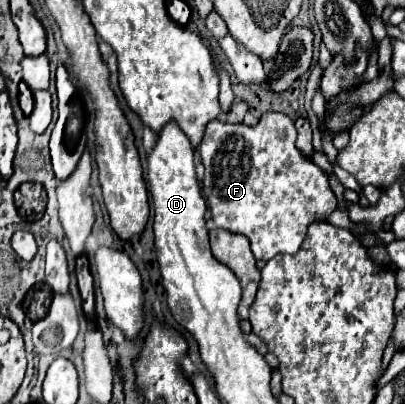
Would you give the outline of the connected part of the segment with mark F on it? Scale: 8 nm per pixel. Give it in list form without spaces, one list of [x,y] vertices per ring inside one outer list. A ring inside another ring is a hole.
[[[265,113],[255,127],[211,121],[199,147],[205,165],[203,187],[209,193],[207,203],[217,227],[245,235],[251,243],[255,259],[269,261],[279,253],[297,253],[305,239],[309,223],[323,219],[337,207],[337,199],[329,187],[327,175],[309,159],[303,159],[295,147],[297,129],[285,113]]]

